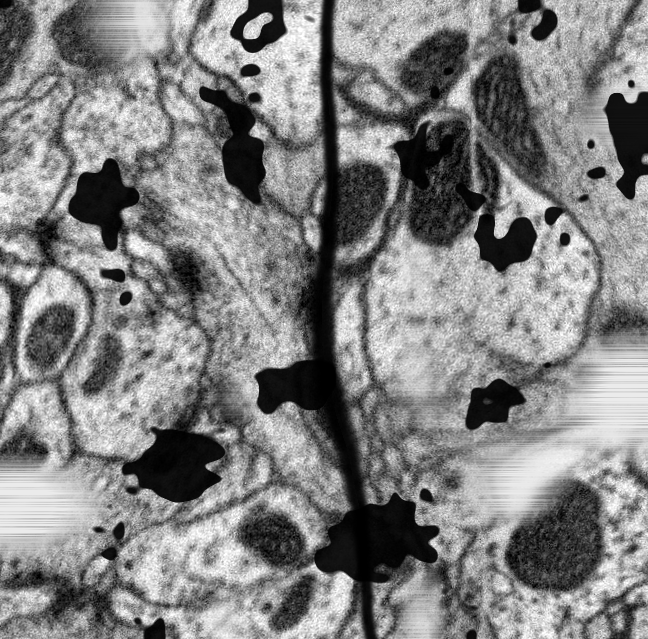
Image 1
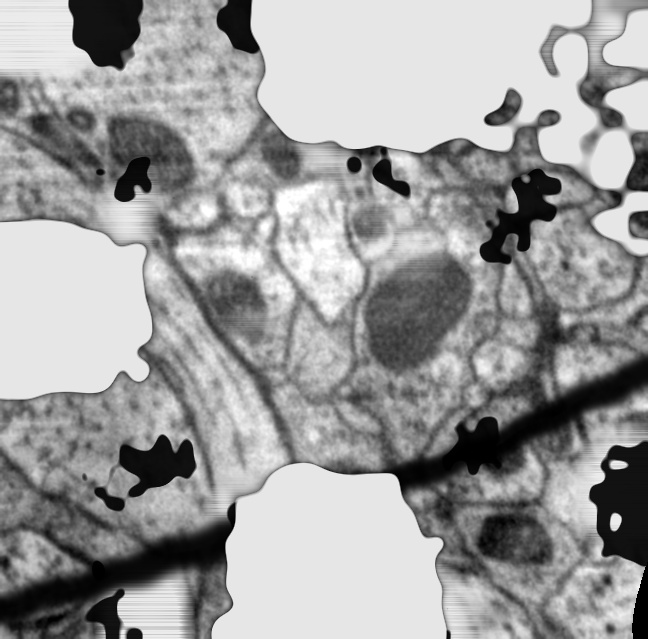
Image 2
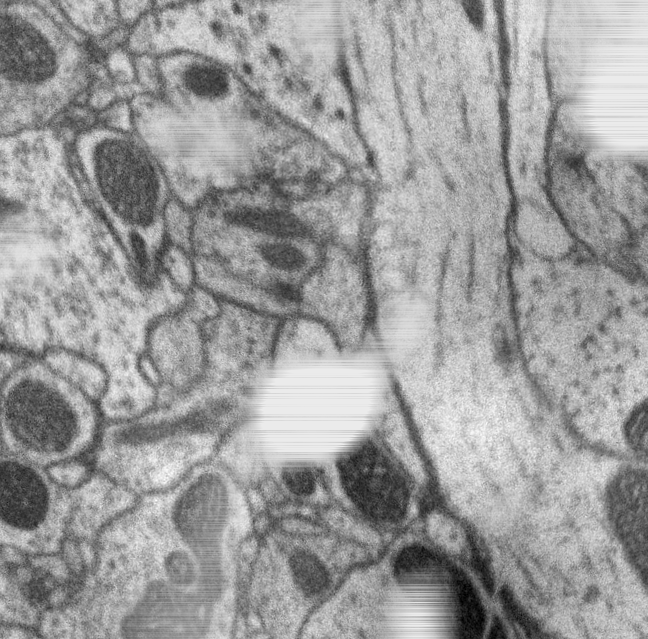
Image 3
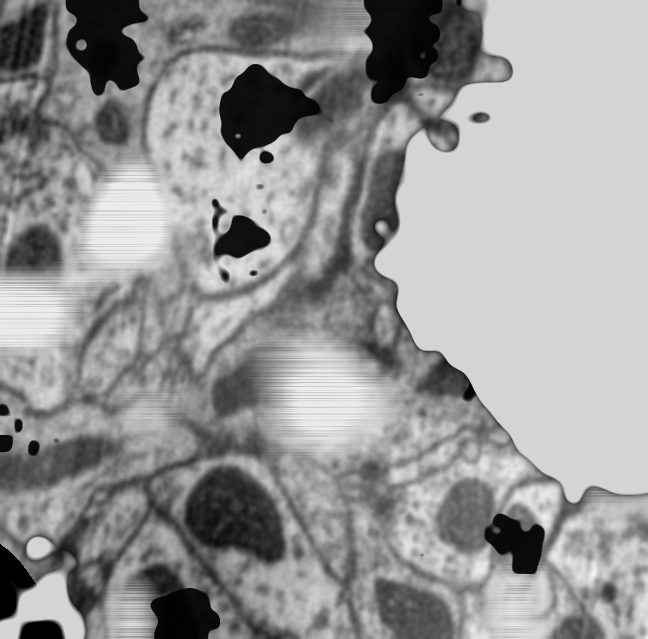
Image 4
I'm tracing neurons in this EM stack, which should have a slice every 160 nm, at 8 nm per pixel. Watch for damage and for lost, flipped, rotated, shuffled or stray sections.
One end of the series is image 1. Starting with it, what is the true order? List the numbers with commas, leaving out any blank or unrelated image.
1, 4, 2, 3

